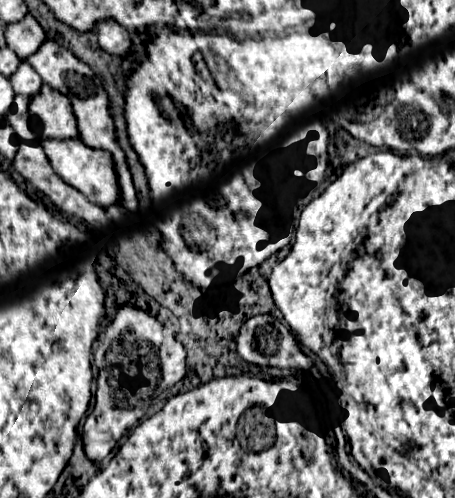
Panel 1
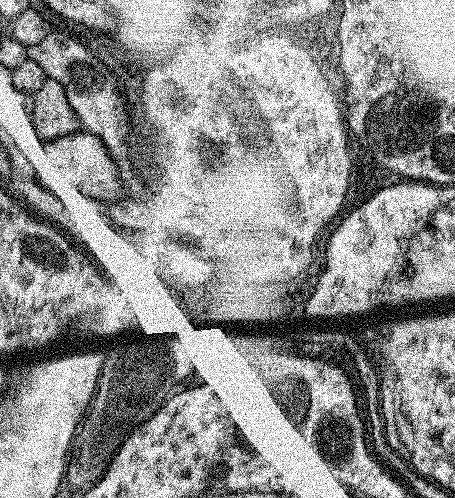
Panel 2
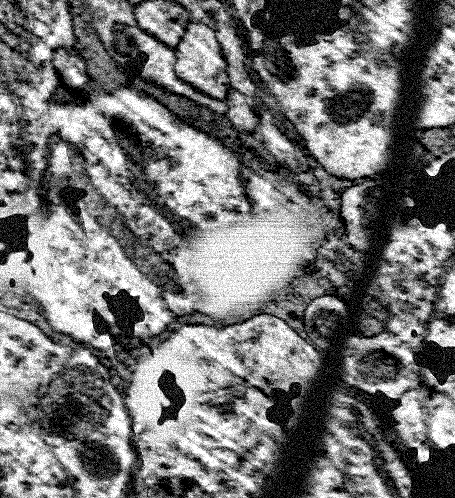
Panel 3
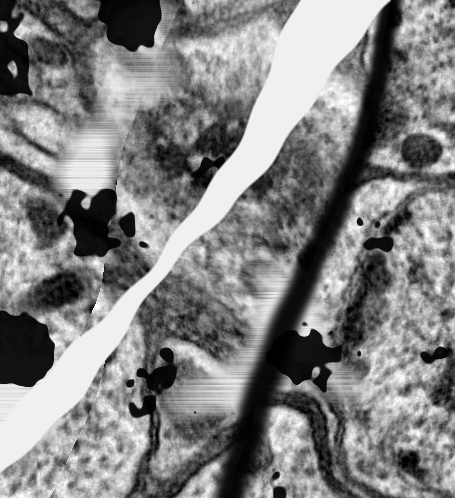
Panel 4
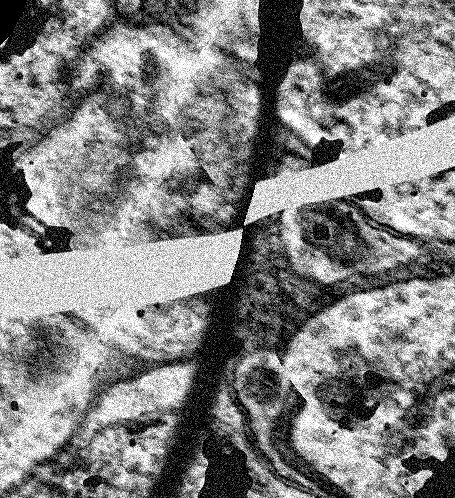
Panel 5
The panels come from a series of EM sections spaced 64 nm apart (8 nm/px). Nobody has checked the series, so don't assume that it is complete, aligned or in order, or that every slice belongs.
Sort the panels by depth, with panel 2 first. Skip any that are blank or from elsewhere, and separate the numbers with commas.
2, 3, 1, 4, 5

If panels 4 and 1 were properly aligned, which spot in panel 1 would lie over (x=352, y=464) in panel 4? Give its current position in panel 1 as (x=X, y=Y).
(x=355, y=450)

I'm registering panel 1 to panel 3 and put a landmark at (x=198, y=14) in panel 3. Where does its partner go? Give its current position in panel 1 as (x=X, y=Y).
(x=44, y=153)

